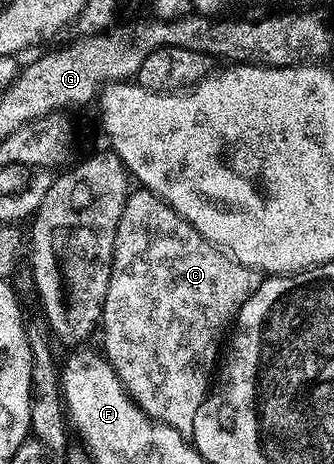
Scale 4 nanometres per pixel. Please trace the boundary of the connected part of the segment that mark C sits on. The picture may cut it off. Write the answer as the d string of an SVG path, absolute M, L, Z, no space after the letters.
M148 190L130 191L117 227L113 269L105 304L101 308L99 332L105 335L105 359L115 370L129 397L152 420L171 426L180 436L192 437L195 410L199 410L209 393L223 341L236 321L239 310L261 285L262 279L258 269L241 264L199 234L195 226L188 224L156 193Z

